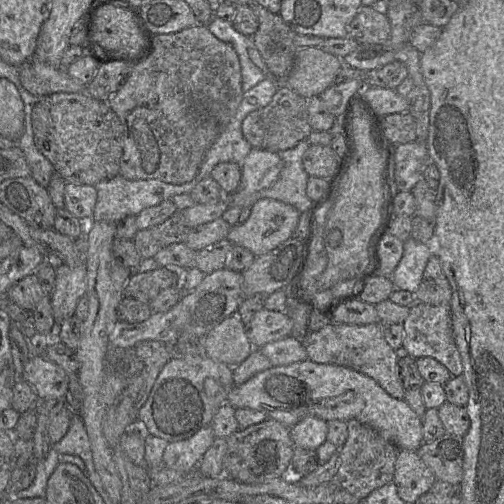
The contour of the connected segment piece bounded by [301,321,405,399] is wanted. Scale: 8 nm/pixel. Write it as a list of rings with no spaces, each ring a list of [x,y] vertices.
[[[330,321],[320,330],[308,332],[301,341],[311,361],[351,368],[374,379],[390,396],[404,398],[405,388],[398,367],[400,352],[387,343],[379,323],[350,325]]]

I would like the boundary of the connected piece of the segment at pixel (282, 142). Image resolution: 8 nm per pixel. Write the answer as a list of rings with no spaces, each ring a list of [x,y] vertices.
[[[280,85],[271,102],[249,113],[242,122],[242,133],[253,148],[280,152],[296,146],[307,139],[312,131],[309,123],[307,98],[294,92],[286,85]]]

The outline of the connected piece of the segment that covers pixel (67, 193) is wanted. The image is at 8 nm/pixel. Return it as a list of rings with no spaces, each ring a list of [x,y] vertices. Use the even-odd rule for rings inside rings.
[[[66,183],[64,188],[64,208],[82,221],[92,220],[97,201],[94,186]]]

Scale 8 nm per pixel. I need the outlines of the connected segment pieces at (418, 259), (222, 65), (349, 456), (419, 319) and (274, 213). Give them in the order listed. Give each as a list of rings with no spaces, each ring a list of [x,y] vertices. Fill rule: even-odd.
[[[411,237],[404,242],[402,258],[391,275],[395,289],[413,294],[418,290],[425,267],[435,252],[433,244],[423,244]]]
[[[198,23],[175,33],[157,34],[152,55],[131,68],[119,89],[107,100],[123,126],[119,175],[128,180],[155,179],[170,184],[192,181],[205,155],[235,116],[243,95],[237,52],[218,39],[207,25]]]
[[[349,420],[346,423],[348,436],[343,446],[339,448],[340,464],[335,483],[359,500],[363,500],[373,490],[393,481],[395,463],[401,449],[370,426],[357,420]]]
[[[416,301],[403,322],[403,352],[413,357],[432,357],[443,364],[452,376],[462,376],[463,364],[453,337],[452,319],[449,306],[431,305]]]
[[[262,198],[253,204],[251,214],[245,223],[231,227],[226,239],[233,245],[242,246],[250,250],[255,257],[263,255],[292,237],[300,214],[290,204],[271,198]]]

